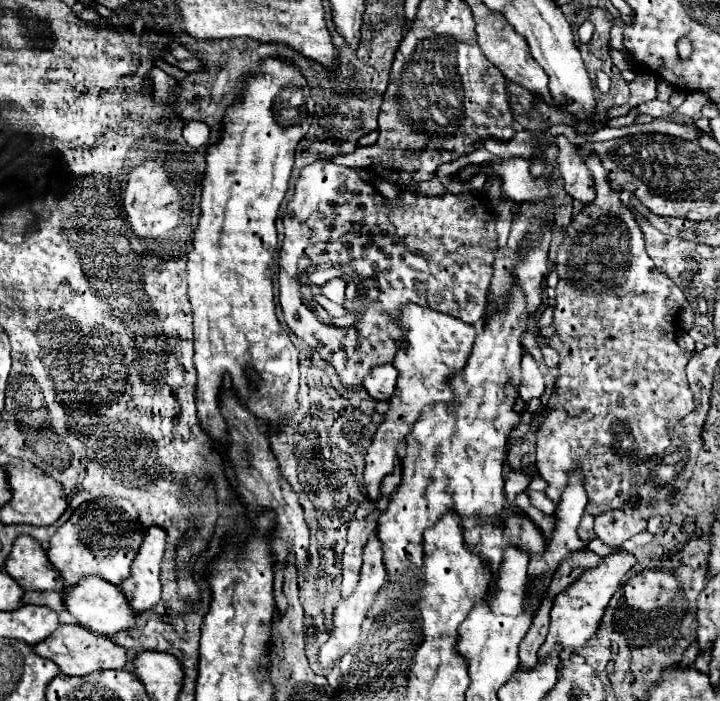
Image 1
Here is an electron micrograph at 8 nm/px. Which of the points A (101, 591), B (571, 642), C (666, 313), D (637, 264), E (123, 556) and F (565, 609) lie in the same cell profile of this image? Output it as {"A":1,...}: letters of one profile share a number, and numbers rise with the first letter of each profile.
{"A":1,"B":2,"C":3,"D":3,"E":4,"F":2}

